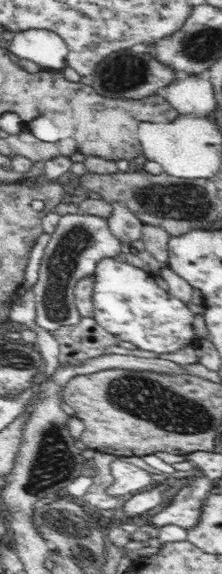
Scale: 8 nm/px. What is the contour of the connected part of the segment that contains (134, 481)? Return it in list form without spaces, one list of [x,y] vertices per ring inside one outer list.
[[[120,455],[114,458],[114,462],[110,464],[110,470],[114,477],[114,483],[106,488],[106,495],[130,497],[131,494],[155,485],[149,472],[126,462]]]

